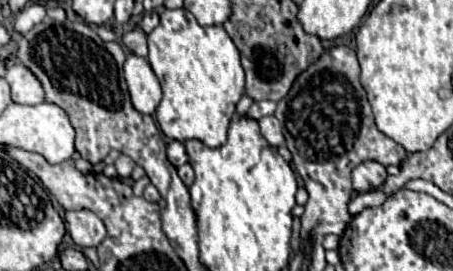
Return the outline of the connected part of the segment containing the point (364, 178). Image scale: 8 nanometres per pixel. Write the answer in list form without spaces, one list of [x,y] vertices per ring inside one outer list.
[[[364,161],[352,171],[352,187],[358,193],[372,191],[372,189],[378,189],[386,181],[386,177],[388,177],[388,173],[380,163]]]

